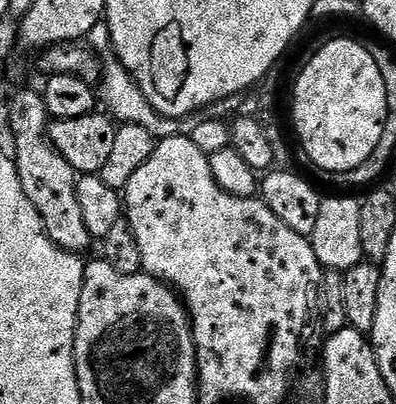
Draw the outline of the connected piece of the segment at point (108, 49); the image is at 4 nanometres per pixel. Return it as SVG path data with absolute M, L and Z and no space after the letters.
M105 21L100 22L97 27L93 27L93 30L89 32L87 36L87 43L90 45L91 49L98 54L100 61L103 62L103 78L100 81L99 91L102 100L104 97L108 105L108 107L106 106L108 112L118 122L143 126L149 135L153 135L156 141L160 141L165 138L190 137L194 131L197 131L197 128L201 127L202 123L211 119L208 110L191 112L189 115L179 118L164 116L158 113L156 109L153 108L152 104L145 99L145 95L139 85L132 79L131 73L116 55L112 47L111 32Z

